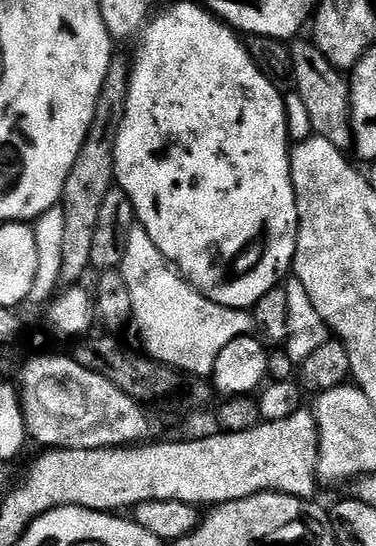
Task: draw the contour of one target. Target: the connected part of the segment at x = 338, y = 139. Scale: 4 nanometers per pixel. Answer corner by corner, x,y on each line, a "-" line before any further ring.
297,38
291,44
291,62
293,63
293,83
298,96
303,98
310,114
312,135
327,138
331,146
342,150
352,149
353,123
351,122
351,98
349,97
350,81
345,80
341,68
331,66
327,58
323,58
323,50
319,50
312,39

